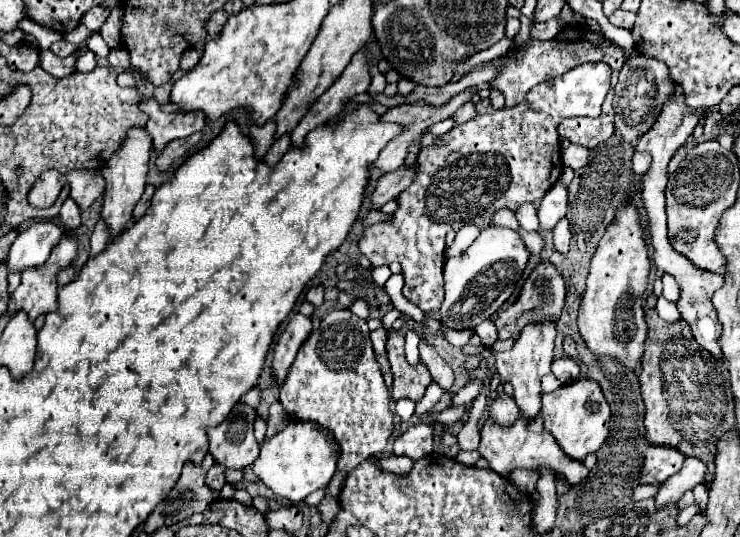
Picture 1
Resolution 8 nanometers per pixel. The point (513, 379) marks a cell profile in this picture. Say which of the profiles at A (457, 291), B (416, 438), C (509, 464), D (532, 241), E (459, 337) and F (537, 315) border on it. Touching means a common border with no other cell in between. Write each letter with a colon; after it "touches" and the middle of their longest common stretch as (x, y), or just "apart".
A: apart
B: apart
C: touches (529, 420)
D: apart
E: apart
F: touches (534, 323)

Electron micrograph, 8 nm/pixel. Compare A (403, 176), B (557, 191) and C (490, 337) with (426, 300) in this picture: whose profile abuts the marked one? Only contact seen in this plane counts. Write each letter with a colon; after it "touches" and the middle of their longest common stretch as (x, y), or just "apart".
A: touches (410, 183)
B: touches (547, 192)
C: apart

